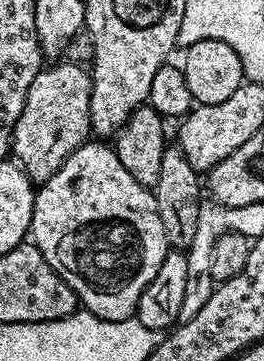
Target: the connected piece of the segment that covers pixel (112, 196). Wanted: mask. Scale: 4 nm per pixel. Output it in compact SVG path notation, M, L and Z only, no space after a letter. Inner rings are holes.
M86 142L82 144L81 147L75 149L69 155L67 162L63 162L63 166L51 179L44 181L36 189L33 198L31 240L32 243L37 245L38 250L43 254L43 258L47 258L51 270L55 270L55 274L59 274L59 278L63 278L63 282L67 282L67 286L71 286L71 290L75 290L80 307L84 311L95 314L101 320L128 320L136 313L137 303L143 294L143 290L147 290L151 278L155 278L155 274L159 274L159 266L163 266L163 258L167 258L171 249L167 242L167 234L163 230L163 222L159 219L159 210L152 191L144 188L139 182L135 182L135 178L131 178L131 174L127 174L123 162L119 162L116 151L110 145L108 148L105 144L108 143Z

